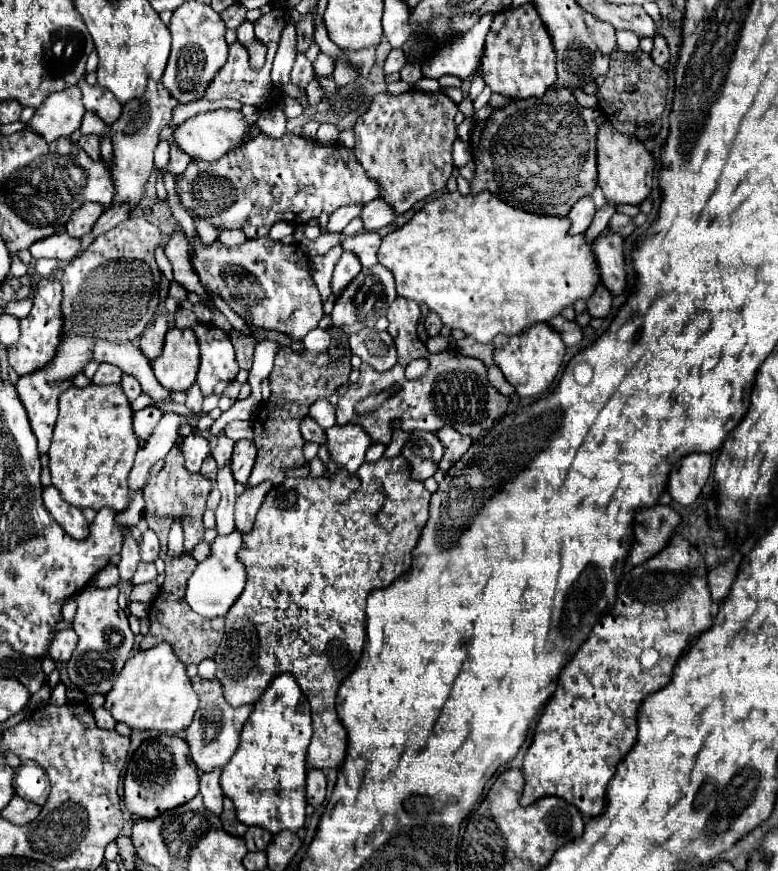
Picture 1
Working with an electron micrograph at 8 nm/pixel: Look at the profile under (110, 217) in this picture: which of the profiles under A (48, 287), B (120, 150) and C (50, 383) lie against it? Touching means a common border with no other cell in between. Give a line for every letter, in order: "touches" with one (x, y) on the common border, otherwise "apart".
A: apart
B: touches (123, 202)
C: touches (112, 227)

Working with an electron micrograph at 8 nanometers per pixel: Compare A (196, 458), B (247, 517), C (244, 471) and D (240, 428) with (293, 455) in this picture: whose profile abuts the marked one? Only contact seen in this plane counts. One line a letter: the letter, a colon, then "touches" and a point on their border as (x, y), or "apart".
A: apart
B: touches (260, 483)
C: touches (254, 460)
D: touches (253, 430)

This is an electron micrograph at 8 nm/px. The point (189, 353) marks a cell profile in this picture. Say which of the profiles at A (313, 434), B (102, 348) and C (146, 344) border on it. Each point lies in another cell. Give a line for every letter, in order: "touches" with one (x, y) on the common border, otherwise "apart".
A: apart
B: touches (157, 379)
C: touches (163, 345)

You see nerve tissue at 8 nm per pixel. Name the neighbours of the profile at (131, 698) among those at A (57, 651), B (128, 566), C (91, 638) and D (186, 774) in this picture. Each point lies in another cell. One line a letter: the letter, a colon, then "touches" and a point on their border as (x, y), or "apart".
A: apart
B: apart
C: touches (120, 671)
D: touches (170, 733)

